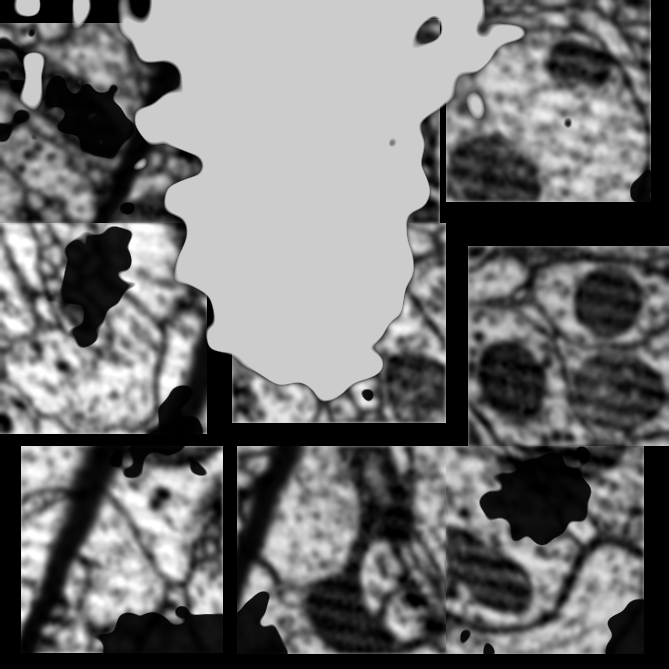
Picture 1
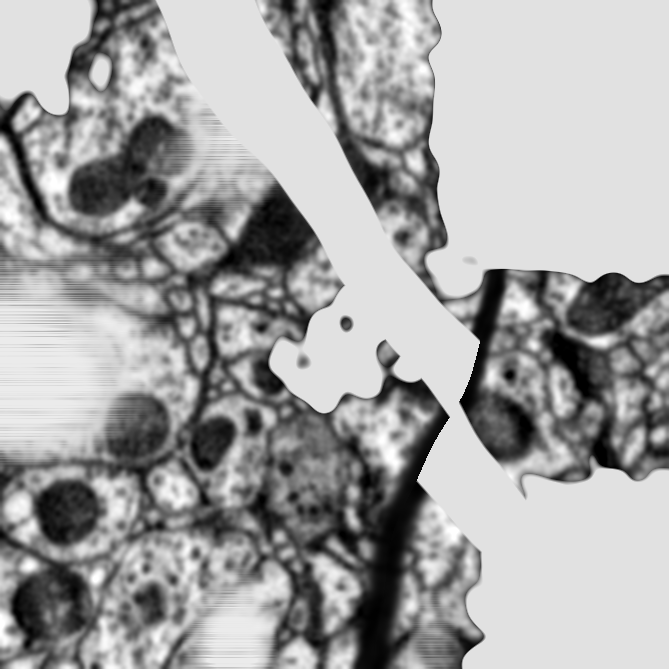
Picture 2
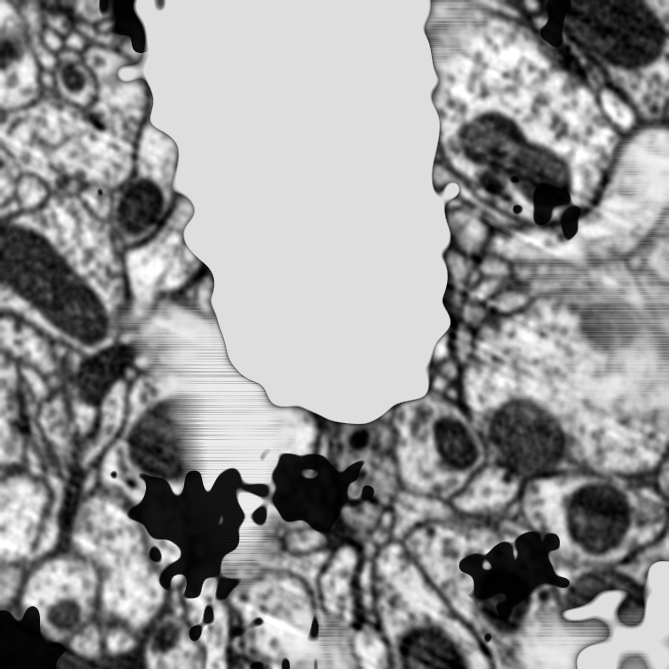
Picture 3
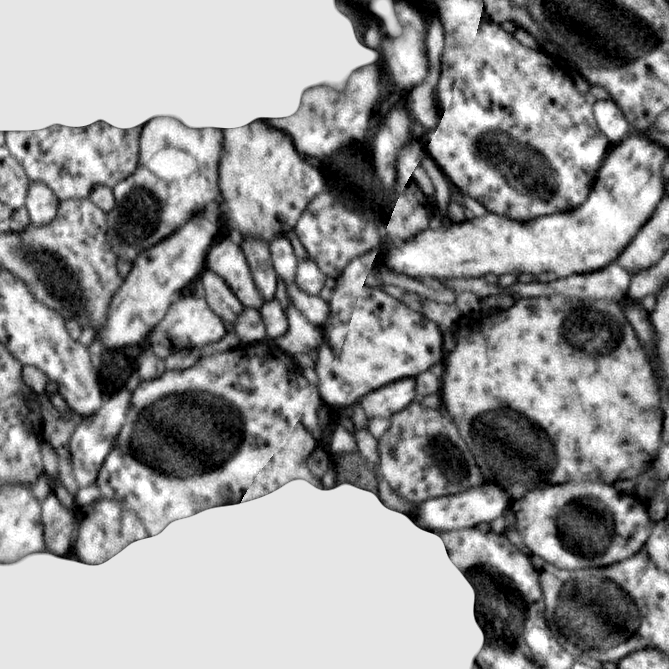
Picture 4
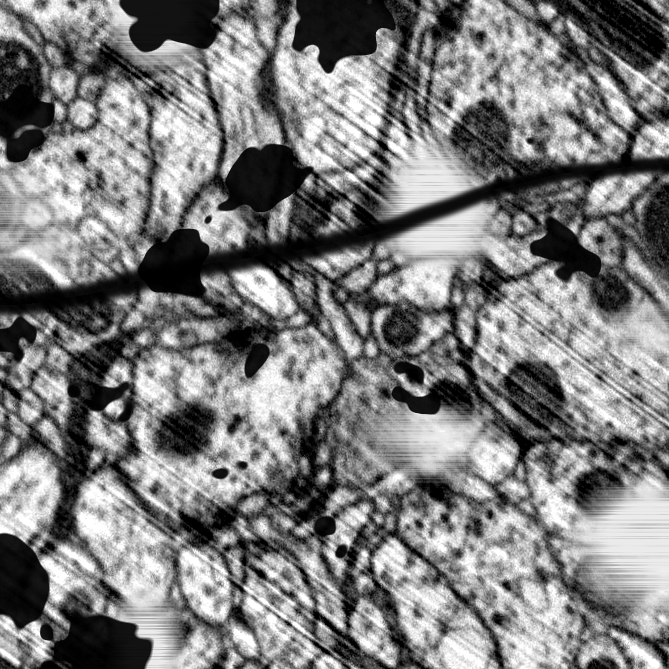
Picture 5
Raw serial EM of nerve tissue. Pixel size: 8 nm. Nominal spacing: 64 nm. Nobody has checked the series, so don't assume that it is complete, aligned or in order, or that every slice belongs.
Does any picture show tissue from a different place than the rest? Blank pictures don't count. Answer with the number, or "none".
none

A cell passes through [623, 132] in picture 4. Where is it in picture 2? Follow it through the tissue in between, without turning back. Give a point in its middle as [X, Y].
[32, 110]

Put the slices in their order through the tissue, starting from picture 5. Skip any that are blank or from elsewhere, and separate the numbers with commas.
5, 2, 3, 1, 4

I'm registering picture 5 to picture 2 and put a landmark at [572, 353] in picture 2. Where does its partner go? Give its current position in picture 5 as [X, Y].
[106, 354]

